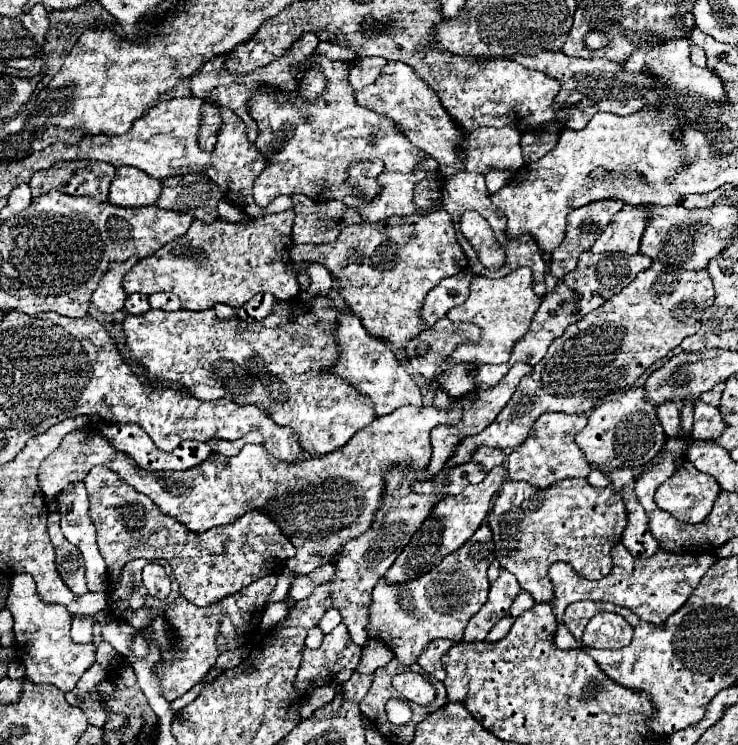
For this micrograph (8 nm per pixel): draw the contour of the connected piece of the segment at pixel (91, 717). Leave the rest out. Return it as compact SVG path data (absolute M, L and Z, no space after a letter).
M94 664L90 670L86 670L82 674L76 688L66 694L66 702L70 706L76 706L76 708L84 710L86 716L88 716L88 722L92 726L98 726L98 728L104 728L104 720L106 720L106 712L102 710L102 702L96 694L96 684L104 676L106 676L104 668L100 664Z

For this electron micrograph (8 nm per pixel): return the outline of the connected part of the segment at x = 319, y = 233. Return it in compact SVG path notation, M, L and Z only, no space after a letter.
M297 194L292 196L294 202L294 228L292 228L292 240L294 244L328 244L334 242L340 236L340 230L344 226L362 224L362 216L346 206L340 200L330 202L316 202L308 196Z

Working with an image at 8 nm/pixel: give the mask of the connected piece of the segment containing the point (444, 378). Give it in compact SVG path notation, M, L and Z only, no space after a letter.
M458 364L456 368L442 374L438 380L450 398L460 398L470 390L474 390L474 376L476 376L476 366Z

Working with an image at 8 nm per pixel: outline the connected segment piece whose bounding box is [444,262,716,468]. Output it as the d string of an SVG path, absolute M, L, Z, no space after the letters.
M652 262L652 266L640 272L626 288L622 288L622 292L610 296L600 308L586 314L580 322L574 322L572 326L568 326L568 330L550 344L548 354L542 358L542 362L532 366L532 374L520 380L514 396L502 408L496 420L488 428L484 428L480 434L464 438L458 444L454 456L444 464L444 468L452 468L462 462L468 462L474 450L480 446L500 448L500 450L520 446L528 438L536 418L542 416L544 412L586 414L592 408L596 408L606 396L620 392L624 388L630 388L654 362L662 360L664 356L668 356L670 350L678 348L686 336L696 334L696 330L700 328L702 312L714 302L714 296L716 294L714 294L712 278L706 270L700 270L700 272L680 270L664 262Z

